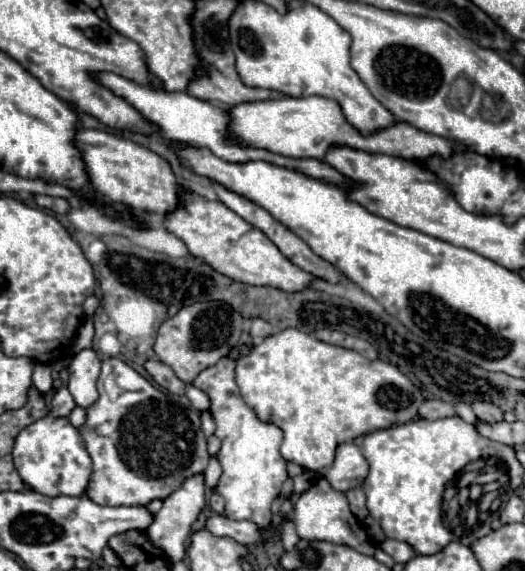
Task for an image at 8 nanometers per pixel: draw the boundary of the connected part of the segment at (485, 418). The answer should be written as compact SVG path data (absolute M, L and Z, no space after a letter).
M473 403L473 411L475 411L477 419L483 421L483 423L493 425L493 423L503 421L501 409L499 407L493 407L493 403Z

